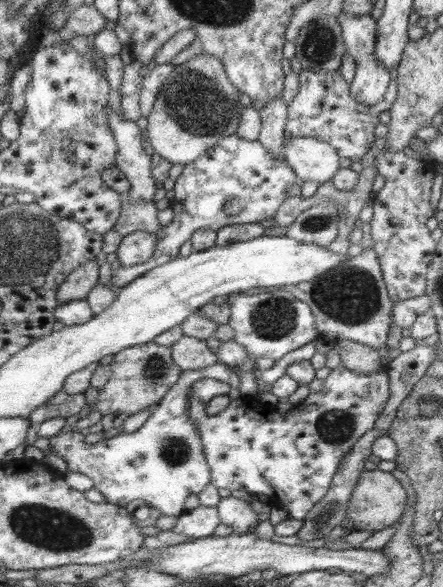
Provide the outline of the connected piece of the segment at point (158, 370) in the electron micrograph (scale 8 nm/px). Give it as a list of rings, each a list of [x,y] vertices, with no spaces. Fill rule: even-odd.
[[[153,341],[115,353],[108,366],[111,373],[98,389],[98,401],[90,410],[99,411],[102,416],[107,413],[132,415],[149,405],[156,405],[182,372],[177,365],[173,365],[170,348]]]

